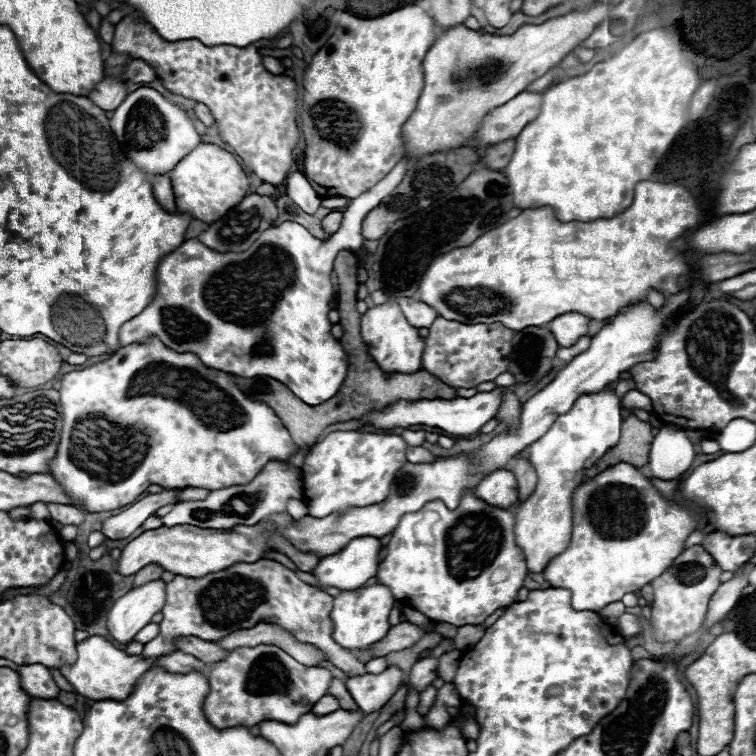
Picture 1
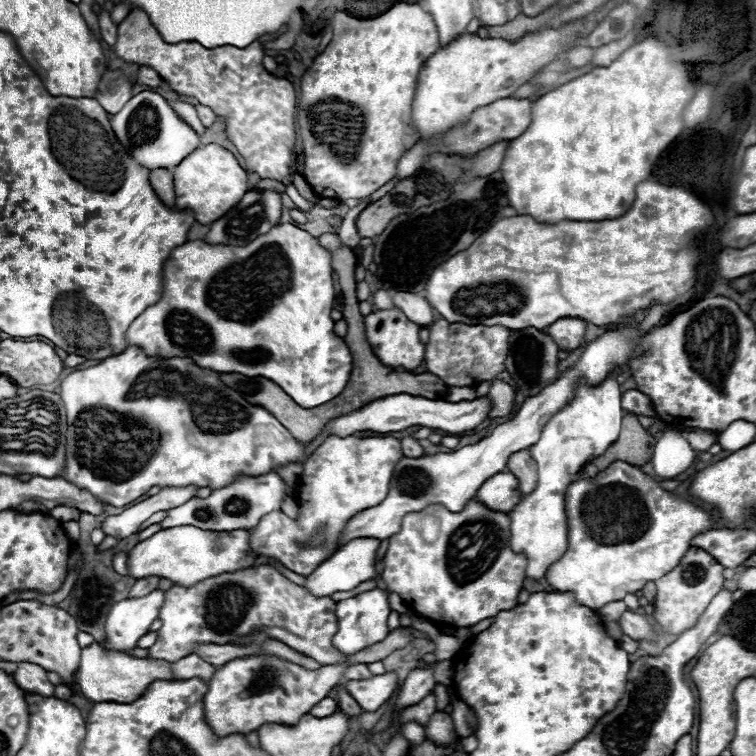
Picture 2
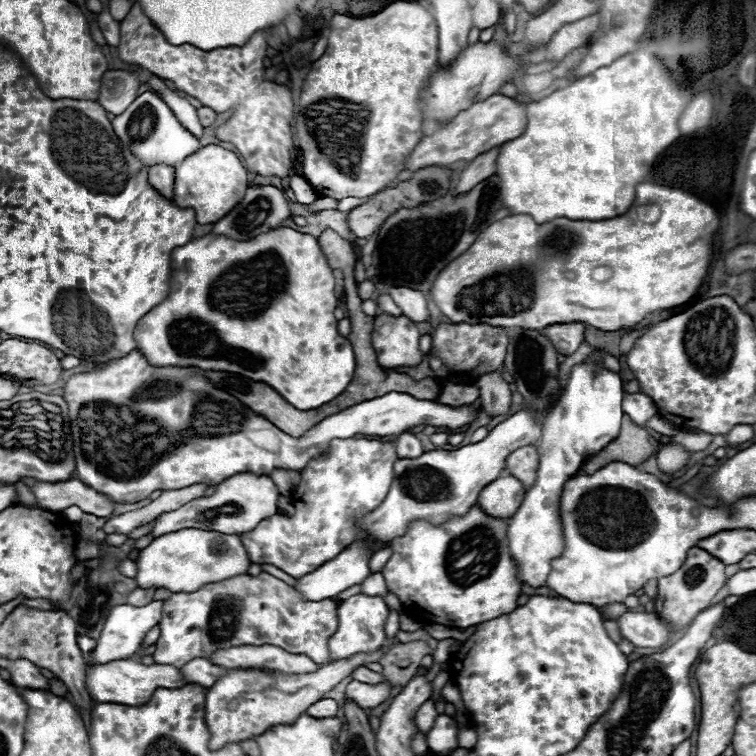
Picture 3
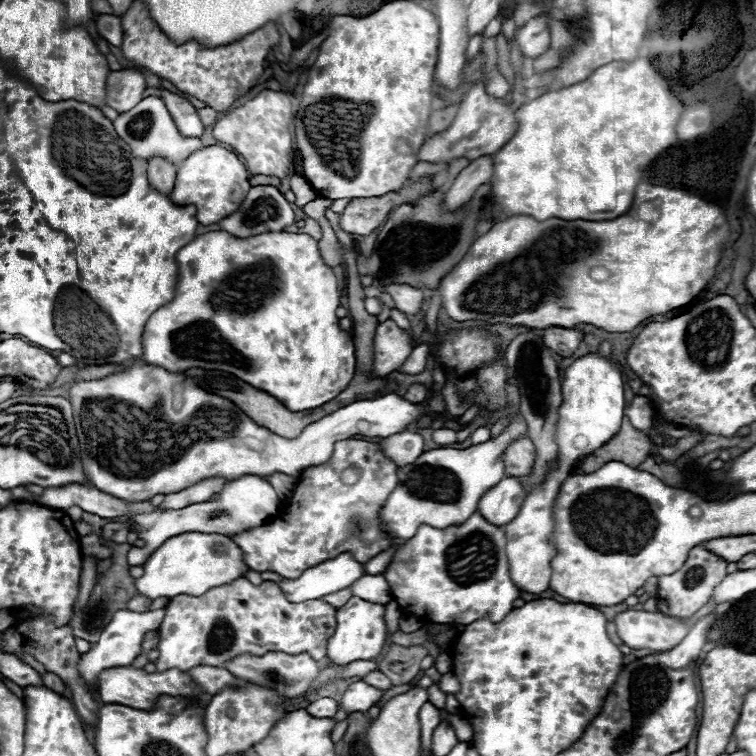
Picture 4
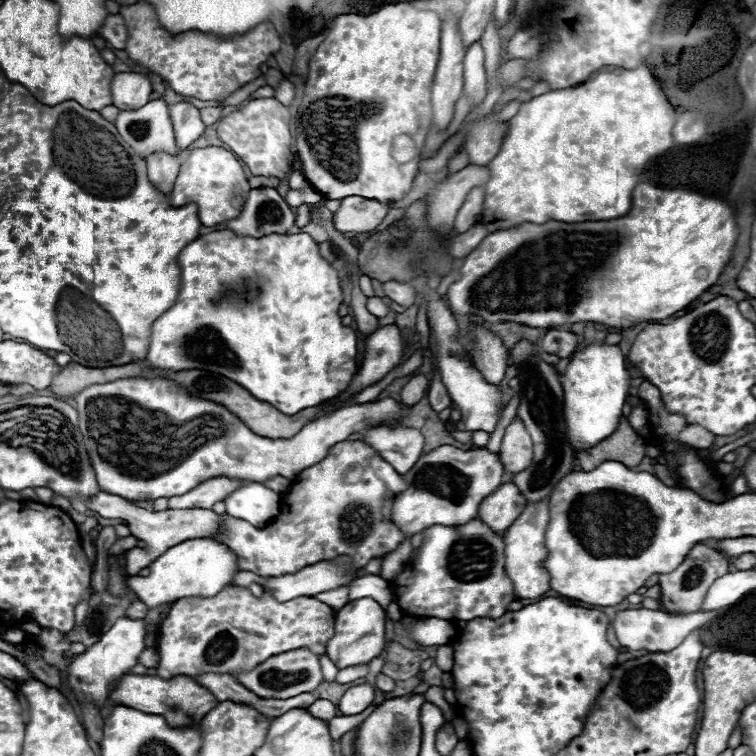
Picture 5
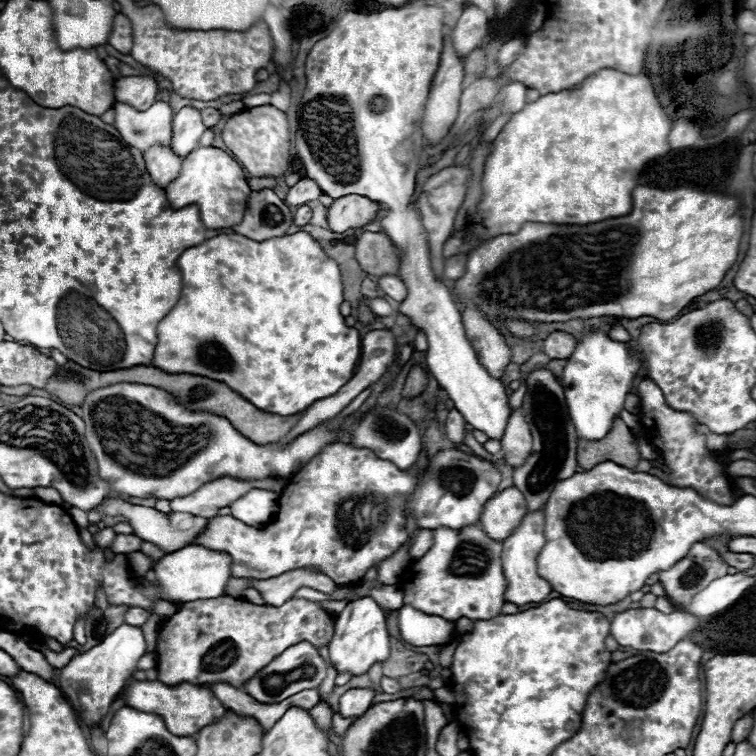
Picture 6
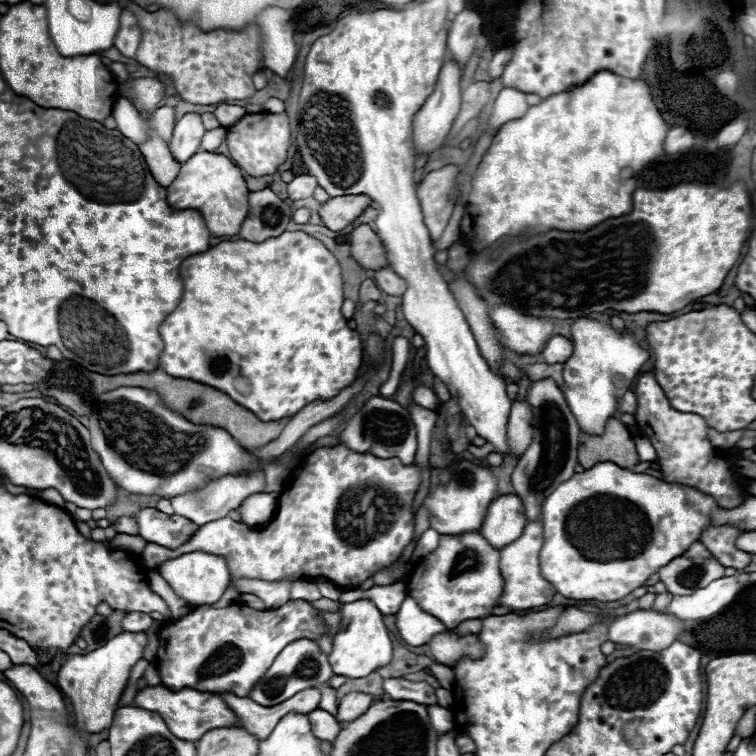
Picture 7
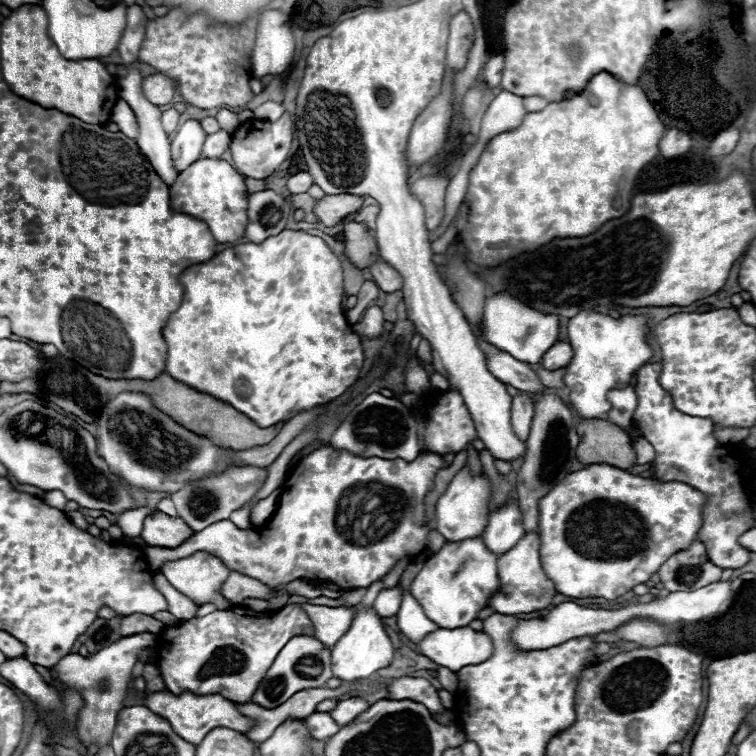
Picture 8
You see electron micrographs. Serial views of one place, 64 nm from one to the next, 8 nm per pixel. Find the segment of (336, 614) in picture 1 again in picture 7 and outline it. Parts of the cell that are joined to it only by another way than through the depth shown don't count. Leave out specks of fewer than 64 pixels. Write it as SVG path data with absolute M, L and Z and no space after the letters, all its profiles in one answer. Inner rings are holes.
M356 600L342 606L342 624L332 640L332 652L328 662L334 674L346 678L364 678L376 668L382 668L392 660L392 640L384 626L384 616L372 600Z

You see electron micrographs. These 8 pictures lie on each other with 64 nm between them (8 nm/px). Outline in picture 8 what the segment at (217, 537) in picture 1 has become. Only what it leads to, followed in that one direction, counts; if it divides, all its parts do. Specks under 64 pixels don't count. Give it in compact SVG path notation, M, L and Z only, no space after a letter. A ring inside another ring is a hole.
M196 552L180 560L168 560L160 570L166 580L194 604L216 604L218 608L230 608L232 604L220 594L220 586L226 582L230 570L224 562L208 552Z

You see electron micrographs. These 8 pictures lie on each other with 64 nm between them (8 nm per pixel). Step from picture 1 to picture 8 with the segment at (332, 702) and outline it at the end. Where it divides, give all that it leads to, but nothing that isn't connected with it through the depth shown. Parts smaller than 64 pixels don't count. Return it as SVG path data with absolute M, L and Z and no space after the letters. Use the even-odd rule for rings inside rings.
M328 712L310 714L306 718L306 724L308 724L312 738L316 738L316 740L328 740L330 736L334 736L340 730L340 726L334 722L334 718Z

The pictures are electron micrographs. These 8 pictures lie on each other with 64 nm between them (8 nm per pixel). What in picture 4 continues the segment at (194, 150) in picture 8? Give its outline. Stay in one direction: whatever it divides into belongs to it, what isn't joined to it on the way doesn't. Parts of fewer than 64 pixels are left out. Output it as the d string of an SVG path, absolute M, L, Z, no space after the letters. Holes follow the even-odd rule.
M162 86L158 90L162 94L162 100L166 102L166 108L172 112L172 118L176 120L180 132L184 132L184 136L200 138L204 132L204 124L200 122L198 110L186 98L180 98L178 94L172 94Z

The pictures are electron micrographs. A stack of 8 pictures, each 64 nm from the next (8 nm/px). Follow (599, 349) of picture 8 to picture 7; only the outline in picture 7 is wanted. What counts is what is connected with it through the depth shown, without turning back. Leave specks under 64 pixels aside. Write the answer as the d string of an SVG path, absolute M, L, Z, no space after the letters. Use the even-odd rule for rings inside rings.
M588 318L576 320L572 326L572 342L574 352L564 364L564 396L568 400L568 408L582 432L604 434L606 422L618 410L618 400L626 390L630 390L630 382L634 382L650 354L636 344L628 330L620 336L610 324Z

